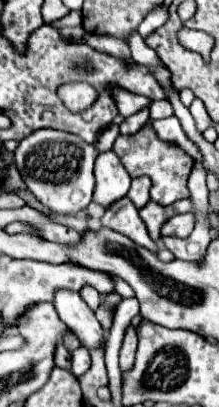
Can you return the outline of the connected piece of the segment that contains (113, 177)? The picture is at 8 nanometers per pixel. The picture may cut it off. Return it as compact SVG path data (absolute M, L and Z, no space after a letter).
M114 150L100 152L94 162L94 176L96 176L96 188L94 188L94 202L100 206L110 206L116 202L116 198L124 198L130 188L130 176L124 170L120 158L116 158Z

